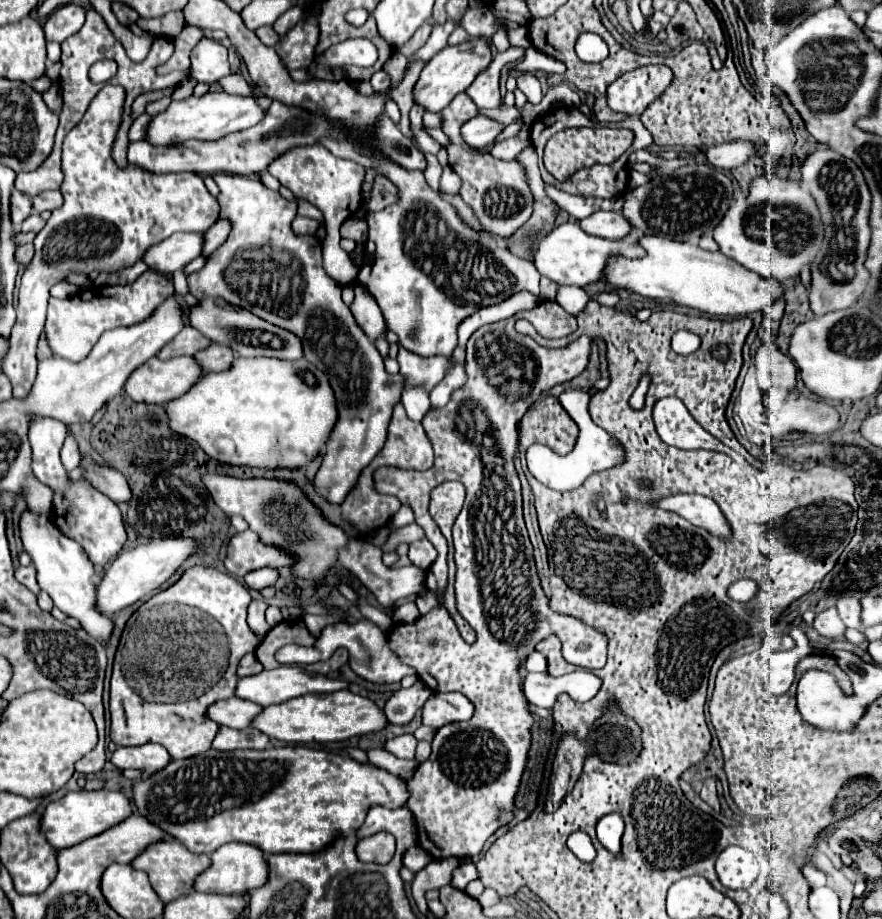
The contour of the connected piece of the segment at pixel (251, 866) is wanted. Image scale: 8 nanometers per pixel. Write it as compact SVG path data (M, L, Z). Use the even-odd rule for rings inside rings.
M226 843L220 849L216 849L210 857L210 867L204 869L194 879L194 889L200 893L218 893L218 895L240 895L244 891L252 891L254 887L260 887L266 883L266 857L262 851L258 851L254 845L246 843Z

